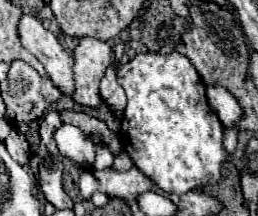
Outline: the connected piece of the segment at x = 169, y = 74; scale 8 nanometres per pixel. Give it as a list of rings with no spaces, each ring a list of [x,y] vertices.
[[[140,53],[118,69],[118,83],[122,85],[128,97],[128,105],[122,117],[122,131],[120,131],[122,147],[146,177],[150,177],[162,191],[178,193],[178,195],[220,181],[222,177],[220,169],[228,157],[228,151],[222,145],[224,127],[218,115],[210,109],[206,99],[206,87],[202,85],[196,67],[190,63],[186,55],[182,53],[142,55]]]

